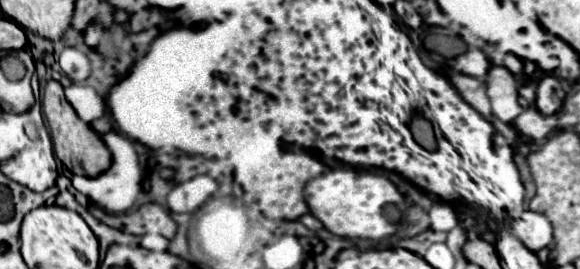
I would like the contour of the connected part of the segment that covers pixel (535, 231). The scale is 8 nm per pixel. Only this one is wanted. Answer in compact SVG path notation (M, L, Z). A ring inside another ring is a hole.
M534 213L534 217L530 217L528 221L510 219L508 227L530 251L538 251L552 241L552 225L540 213Z

